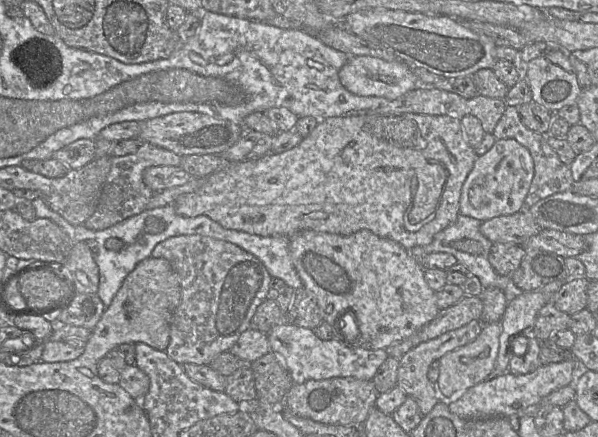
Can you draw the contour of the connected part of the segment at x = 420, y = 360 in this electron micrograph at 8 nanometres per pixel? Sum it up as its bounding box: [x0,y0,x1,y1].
[396,319,484,416]

